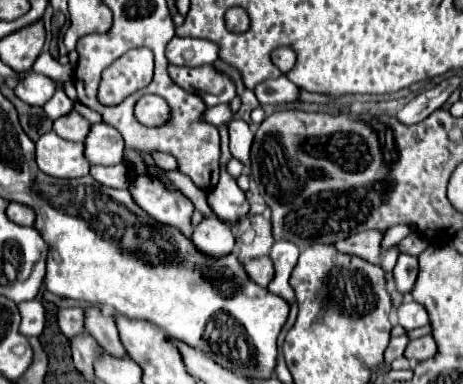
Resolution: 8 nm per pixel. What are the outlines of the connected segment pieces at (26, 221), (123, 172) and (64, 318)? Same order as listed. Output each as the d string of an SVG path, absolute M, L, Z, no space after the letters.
M9 202L7 216L11 218L11 222L21 224L21 226L33 226L33 220L35 220L33 210L29 206L23 206L23 204L17 204L17 202Z
M117 164L117 166L91 166L89 172L99 184L111 186L111 188L127 188L129 180L131 180L131 172L125 164Z
M59 308L57 322L59 322L61 332L67 338L73 338L75 334L85 330L85 326L83 326L83 310L81 308Z

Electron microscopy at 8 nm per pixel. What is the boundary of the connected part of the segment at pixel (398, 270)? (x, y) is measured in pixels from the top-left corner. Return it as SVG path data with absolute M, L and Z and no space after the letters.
M399 254L393 276L395 276L395 282L397 282L397 290L401 294L411 294L411 290L417 282L417 274L419 274L417 258L409 256L409 254Z

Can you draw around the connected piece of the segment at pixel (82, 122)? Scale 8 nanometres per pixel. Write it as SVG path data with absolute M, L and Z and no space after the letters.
M71 112L71 114L65 114L61 118L57 118L53 122L53 130L63 138L63 140L69 140L69 142L83 142L87 132L89 132L89 122L79 116L77 112Z

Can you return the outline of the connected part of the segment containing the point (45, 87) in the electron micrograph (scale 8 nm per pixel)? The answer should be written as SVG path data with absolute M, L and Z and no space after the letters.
M27 74L15 86L15 96L31 106L43 106L51 98L53 92L55 92L53 80L43 74Z

